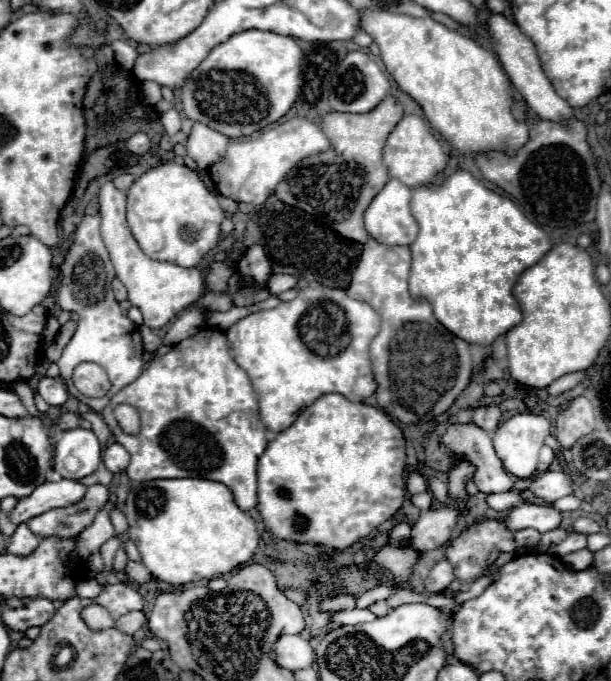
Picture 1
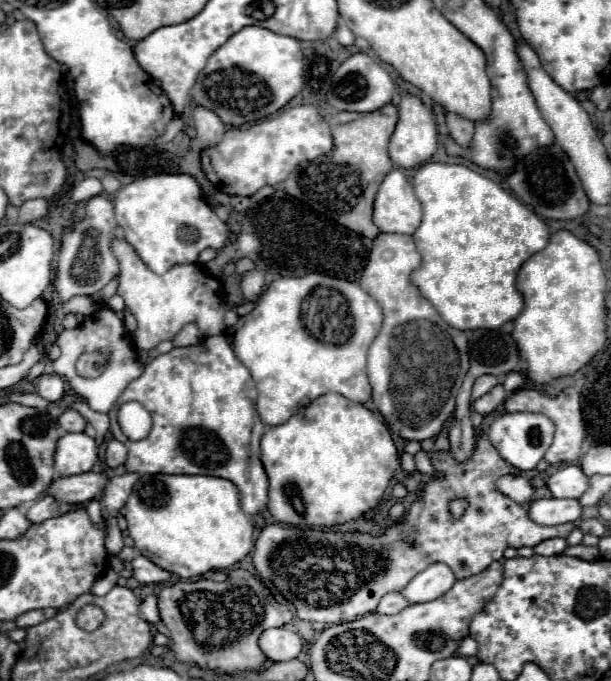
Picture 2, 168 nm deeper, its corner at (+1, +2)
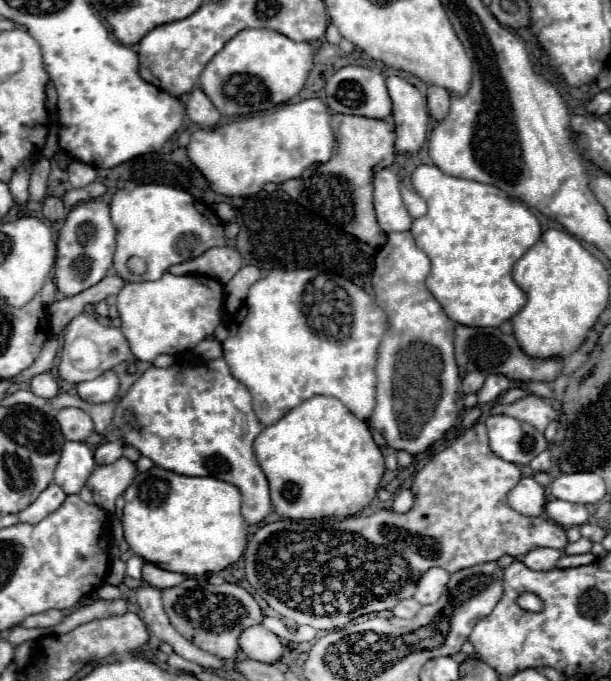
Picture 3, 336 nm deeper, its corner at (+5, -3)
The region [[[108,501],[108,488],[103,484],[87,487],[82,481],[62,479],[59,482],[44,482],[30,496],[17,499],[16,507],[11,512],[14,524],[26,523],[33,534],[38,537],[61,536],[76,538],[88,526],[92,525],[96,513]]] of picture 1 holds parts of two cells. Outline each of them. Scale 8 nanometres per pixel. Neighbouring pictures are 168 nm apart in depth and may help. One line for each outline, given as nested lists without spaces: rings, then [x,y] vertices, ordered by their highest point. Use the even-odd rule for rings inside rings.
[[[78,480],[44,482],[30,496],[17,499],[16,507],[11,512],[11,520],[14,524],[25,523],[53,508],[73,506],[84,498],[87,490],[88,487]]]
[[[103,484],[89,486],[80,502],[73,506],[53,508],[25,522],[33,534],[38,537],[61,536],[76,538],[88,526],[92,525],[96,513],[108,501],[108,488]]]

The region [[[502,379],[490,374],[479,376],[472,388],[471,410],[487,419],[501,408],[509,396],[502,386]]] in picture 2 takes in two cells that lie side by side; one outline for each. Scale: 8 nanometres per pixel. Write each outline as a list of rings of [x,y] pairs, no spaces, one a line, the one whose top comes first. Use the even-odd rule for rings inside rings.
[[[485,374],[483,376],[479,376],[477,380],[475,380],[473,388],[472,388],[472,401],[475,401],[481,396],[485,395],[486,392],[490,392],[495,386],[502,383],[503,377],[493,376],[490,374]]]
[[[500,383],[490,392],[486,392],[481,398],[472,401],[471,410],[478,412],[478,414],[487,419],[495,410],[503,406],[508,396],[502,383]]]

